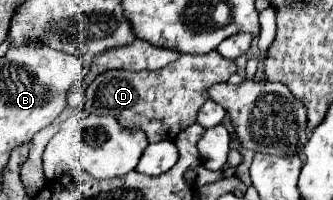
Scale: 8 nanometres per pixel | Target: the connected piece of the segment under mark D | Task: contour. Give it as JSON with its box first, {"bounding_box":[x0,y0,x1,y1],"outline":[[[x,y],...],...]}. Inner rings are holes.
{"bounding_box":[86,51,236,143],"outline":[[[210,51],[208,55],[180,55],[174,63],[166,65],[160,71],[106,71],[98,75],[86,89],[86,111],[92,115],[112,115],[118,119],[122,127],[140,127],[146,131],[148,141],[156,143],[162,139],[174,141],[176,135],[190,127],[196,121],[196,113],[202,103],[208,100],[207,91],[214,83],[224,83],[230,75],[236,73],[236,63],[224,59],[218,51]]]}

